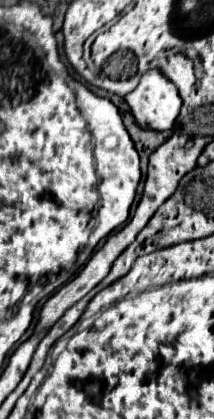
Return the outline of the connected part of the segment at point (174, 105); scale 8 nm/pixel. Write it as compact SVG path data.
M148 70L134 92L124 98L140 126L152 130L170 130L180 116L182 98L176 84L164 78L162 70Z

